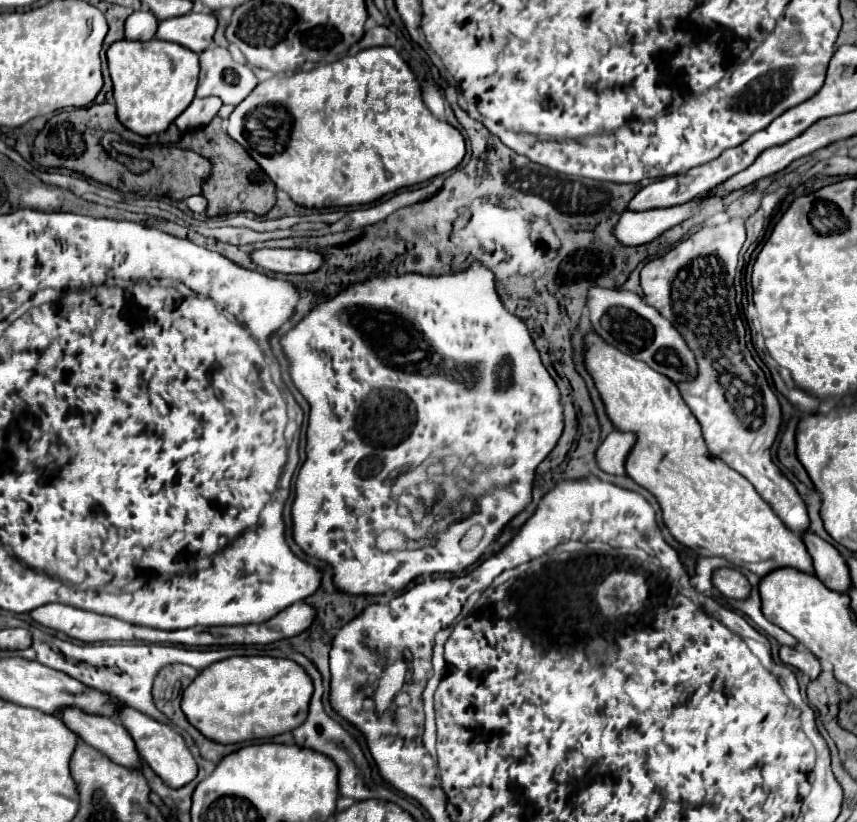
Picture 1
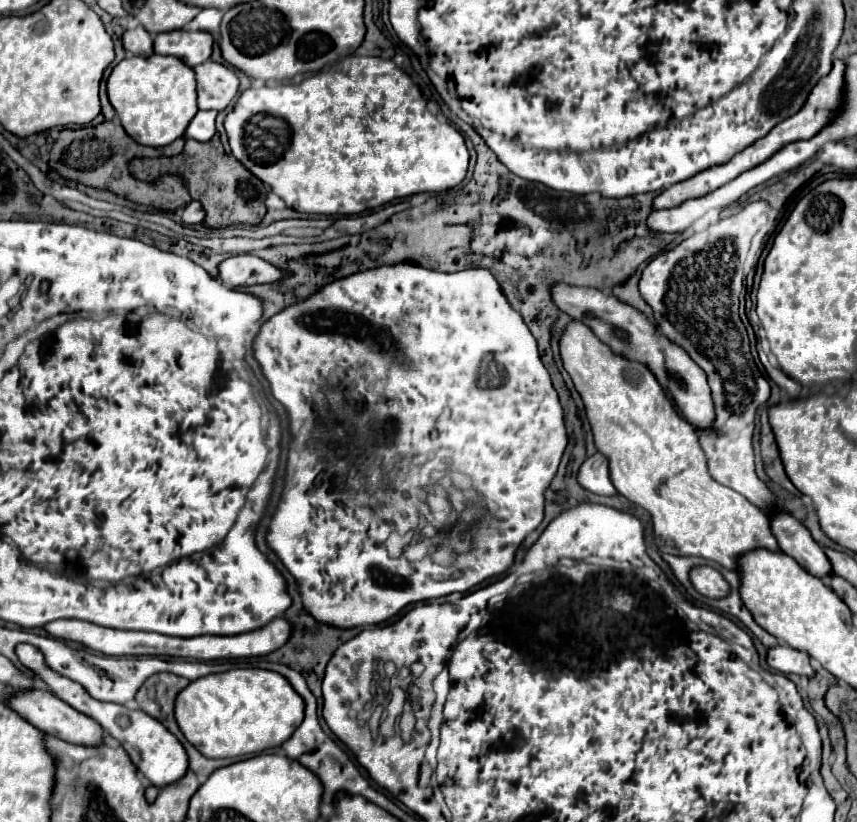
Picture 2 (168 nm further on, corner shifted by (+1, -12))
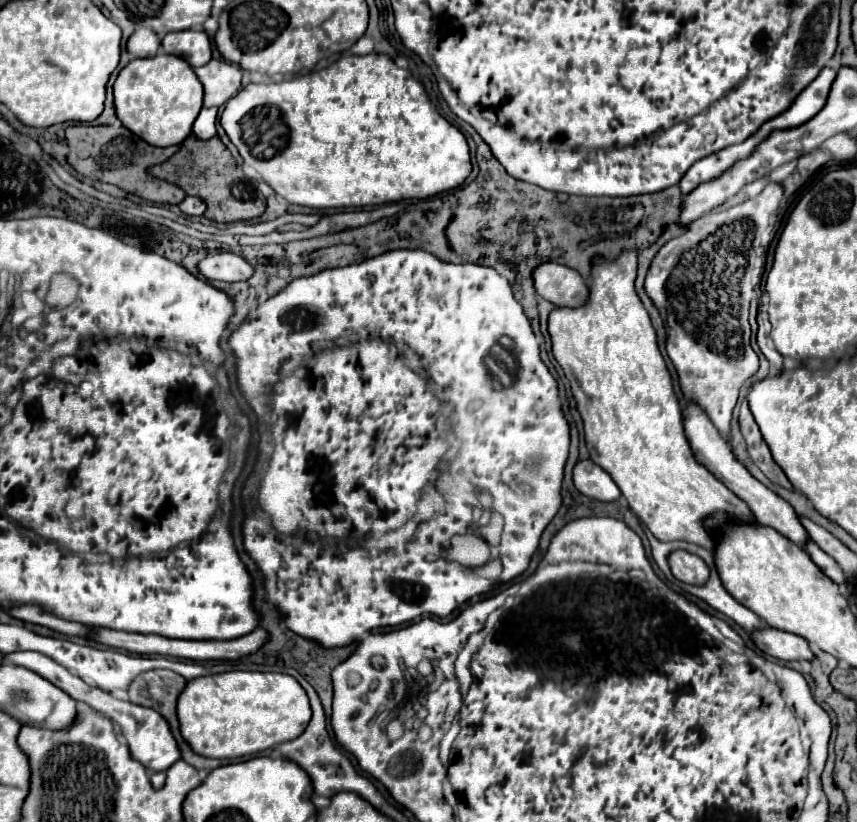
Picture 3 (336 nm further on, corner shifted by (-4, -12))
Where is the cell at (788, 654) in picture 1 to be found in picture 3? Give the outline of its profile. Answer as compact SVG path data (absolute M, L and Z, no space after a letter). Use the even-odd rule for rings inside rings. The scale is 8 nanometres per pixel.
M764 628L752 634L752 640L756 642L756 646L778 660L784 662L792 662L792 660L814 660L814 654L808 646L808 642L802 636L790 634L790 632L782 632L776 628Z

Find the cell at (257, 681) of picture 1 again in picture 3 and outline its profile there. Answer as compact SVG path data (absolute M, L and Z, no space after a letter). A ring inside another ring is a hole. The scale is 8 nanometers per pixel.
M224 672L194 678L178 698L184 740L200 756L246 756L296 738L310 722L310 704L302 686L278 672Z

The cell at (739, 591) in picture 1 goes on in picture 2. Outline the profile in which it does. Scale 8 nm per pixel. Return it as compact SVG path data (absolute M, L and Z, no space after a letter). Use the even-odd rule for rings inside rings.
M693 566L689 572L689 580L693 588L707 598L723 598L723 594L727 594L729 590L729 584L711 566Z

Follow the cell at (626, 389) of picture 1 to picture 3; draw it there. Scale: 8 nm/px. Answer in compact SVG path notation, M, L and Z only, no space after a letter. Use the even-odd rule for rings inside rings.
M632 252L622 254L618 262L598 262L592 268L594 282L590 286L590 300L578 310L556 308L550 314L548 332L552 336L552 354L570 380L578 412L584 420L590 458L610 474L628 500L628 506L660 542L684 540L714 550L718 532L706 528L708 518L726 514L740 524L756 524L756 518L746 502L716 480L692 454L682 428L682 414L672 386L672 376L658 350L656 332L650 324L648 312L634 290L636 256L638 254Z

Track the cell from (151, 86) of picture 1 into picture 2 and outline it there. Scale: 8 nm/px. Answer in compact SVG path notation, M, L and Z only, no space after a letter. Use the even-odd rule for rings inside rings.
M154 53L153 56L131 56L121 60L109 80L107 80L107 92L109 92L109 100L111 106L115 108L121 126L125 128L125 132L135 138L135 142L143 144L143 146L167 146L173 140L181 138L185 134L185 128L189 126L191 118L197 114L197 92L195 92L195 74L193 70L179 62L179 58L174 56L159 56Z

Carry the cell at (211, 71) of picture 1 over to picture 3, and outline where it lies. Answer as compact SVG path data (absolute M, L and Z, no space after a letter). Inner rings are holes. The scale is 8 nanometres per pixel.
M212 60L194 70L204 86L204 106L220 108L226 104L238 90L242 80L242 70L236 64Z

